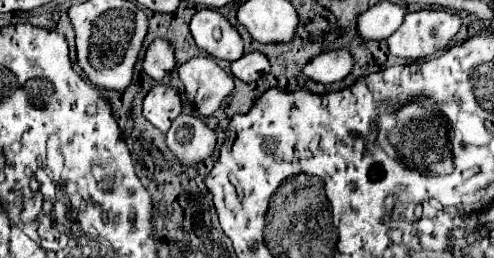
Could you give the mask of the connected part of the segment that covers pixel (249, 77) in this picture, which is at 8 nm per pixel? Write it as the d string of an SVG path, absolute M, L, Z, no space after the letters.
M248 53L234 61L230 71L242 83L256 83L264 73L270 73L270 63L262 53Z

